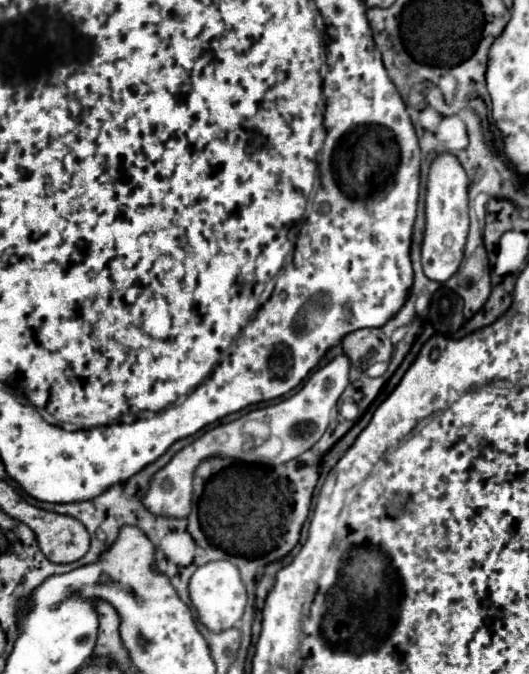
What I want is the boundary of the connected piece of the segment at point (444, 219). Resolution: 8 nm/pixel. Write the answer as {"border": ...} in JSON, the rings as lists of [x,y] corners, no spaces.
{"border":[[[440,153],[428,171],[426,183],[426,231],[422,241],[422,267],[428,279],[450,279],[462,261],[468,235],[468,177],[452,153]]]}

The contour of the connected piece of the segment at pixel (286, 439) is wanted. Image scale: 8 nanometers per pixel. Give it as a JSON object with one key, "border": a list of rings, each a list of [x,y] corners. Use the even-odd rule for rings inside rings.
{"border":[[[346,355],[336,357],[330,361],[326,367],[318,369],[306,385],[292,397],[282,399],[278,405],[268,405],[262,409],[254,409],[246,415],[242,415],[236,421],[230,421],[228,425],[218,425],[210,431],[206,431],[202,437],[180,449],[172,461],[162,467],[150,481],[148,491],[142,499],[144,507],[154,513],[154,515],[166,515],[174,519],[184,519],[192,511],[192,493],[190,493],[190,483],[192,483],[192,473],[194,469],[208,457],[230,457],[230,459],[240,459],[248,463],[266,463],[266,465],[280,465],[288,463],[296,457],[300,457],[304,451],[308,451],[328,429],[330,425],[330,413],[336,409],[338,399],[342,391],[348,385],[348,371],[350,371],[350,361]],[[314,407],[316,407],[316,419],[314,419]],[[246,421],[262,421],[266,435],[250,435],[242,433],[242,427]]]}

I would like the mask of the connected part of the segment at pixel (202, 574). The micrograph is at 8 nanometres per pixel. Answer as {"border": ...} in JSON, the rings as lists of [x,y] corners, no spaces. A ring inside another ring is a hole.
{"border":[[[212,561],[196,569],[190,579],[190,599],[192,605],[198,609],[198,619],[212,631],[224,631],[236,627],[242,619],[246,607],[246,587],[240,579],[238,567],[230,561]]]}

